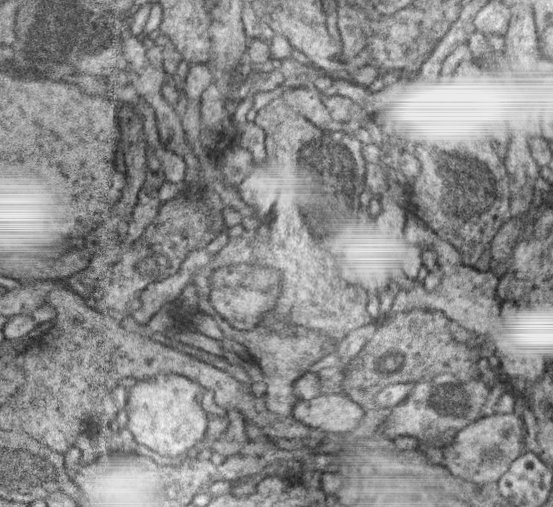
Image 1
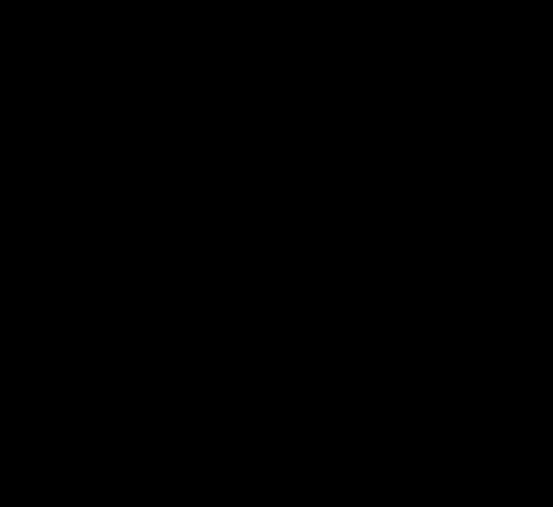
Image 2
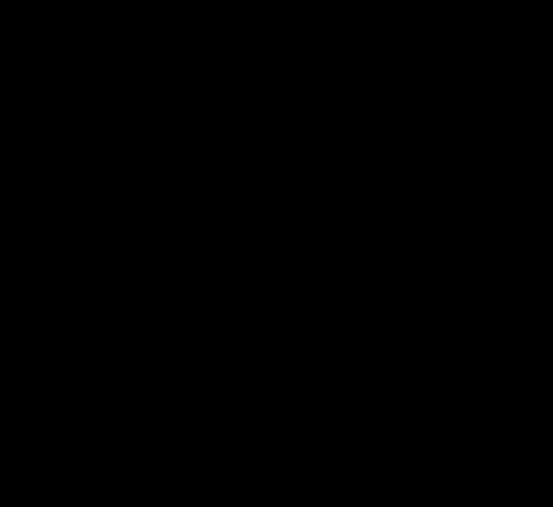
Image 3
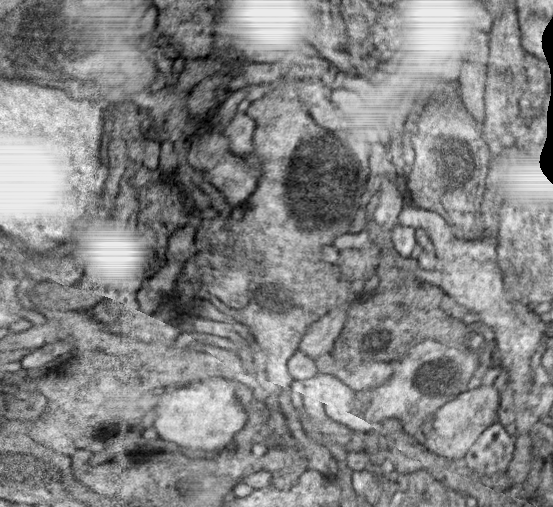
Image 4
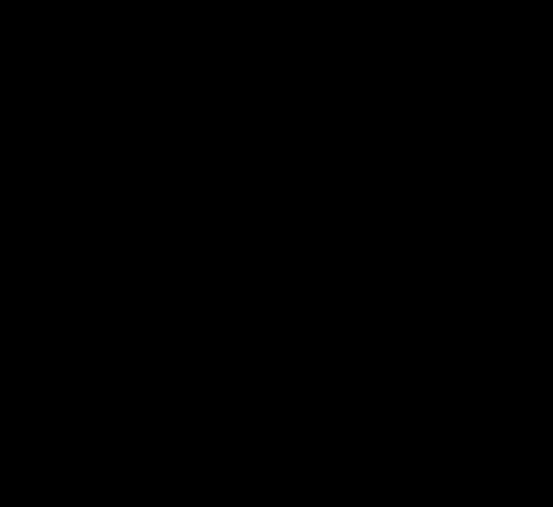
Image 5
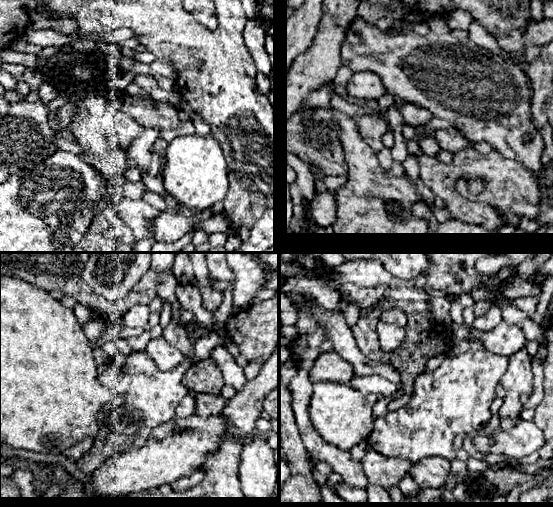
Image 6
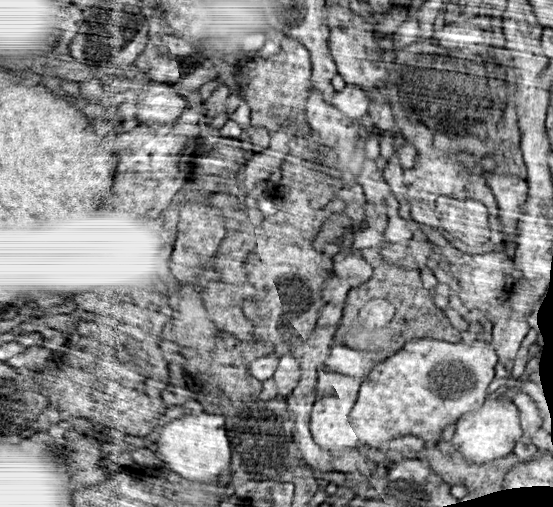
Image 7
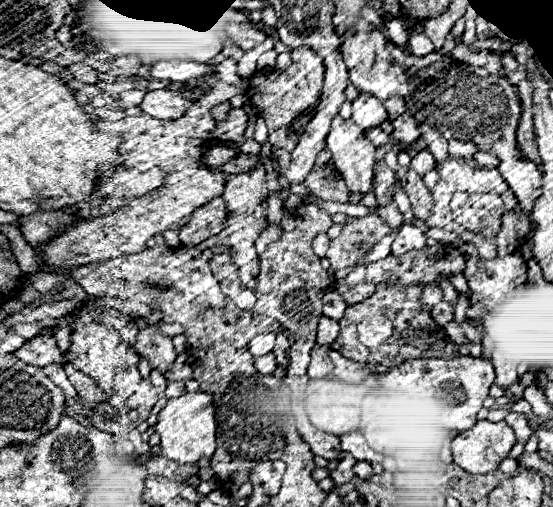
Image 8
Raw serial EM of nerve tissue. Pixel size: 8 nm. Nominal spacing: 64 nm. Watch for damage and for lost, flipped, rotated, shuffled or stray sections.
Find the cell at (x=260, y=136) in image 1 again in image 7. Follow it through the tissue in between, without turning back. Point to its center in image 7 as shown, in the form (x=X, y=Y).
(x=260, y=138)

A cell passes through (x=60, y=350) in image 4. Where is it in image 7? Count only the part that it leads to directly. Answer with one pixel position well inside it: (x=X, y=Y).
(x=28, y=340)

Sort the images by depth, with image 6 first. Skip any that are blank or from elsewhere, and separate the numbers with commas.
6, 8, 7, 4, 1

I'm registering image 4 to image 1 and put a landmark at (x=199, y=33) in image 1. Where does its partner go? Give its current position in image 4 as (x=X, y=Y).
(x=199, y=31)

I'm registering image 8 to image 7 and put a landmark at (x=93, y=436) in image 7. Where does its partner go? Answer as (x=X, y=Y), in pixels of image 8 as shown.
(x=104, y=428)

